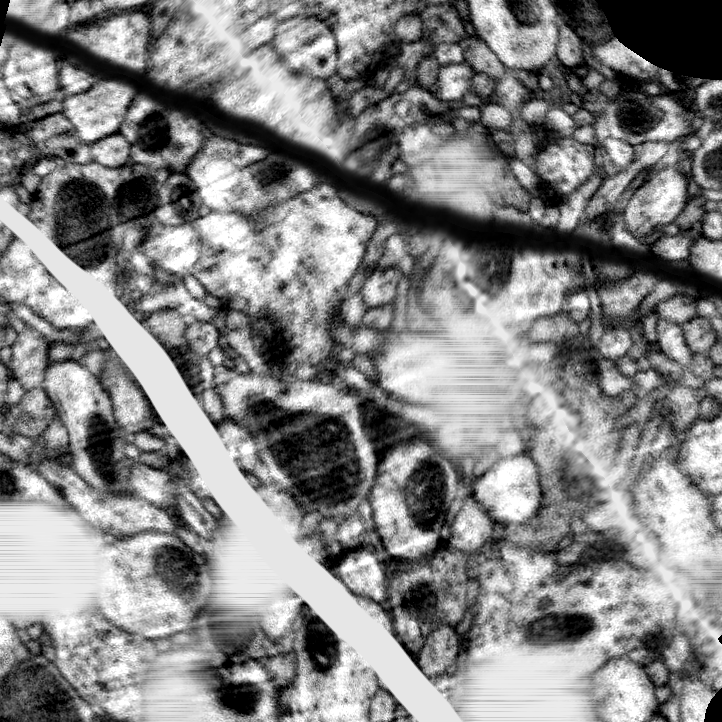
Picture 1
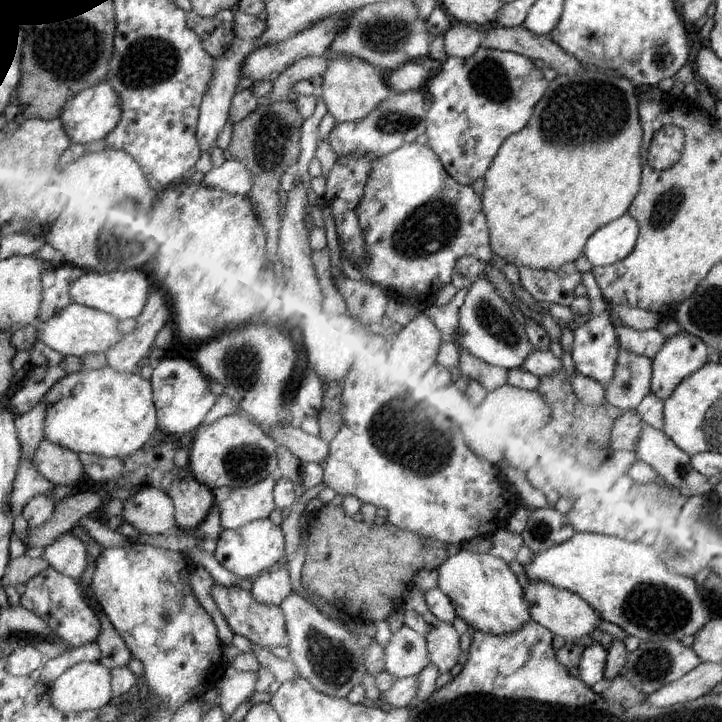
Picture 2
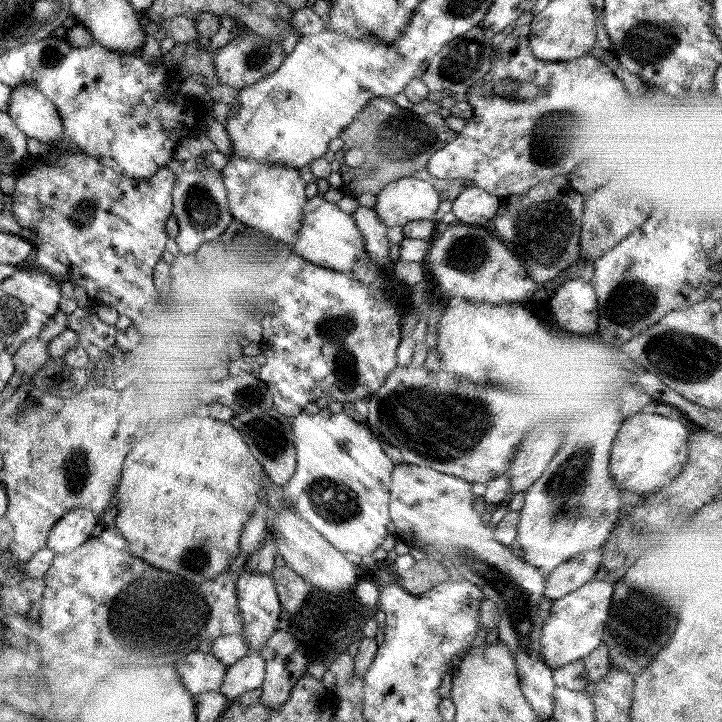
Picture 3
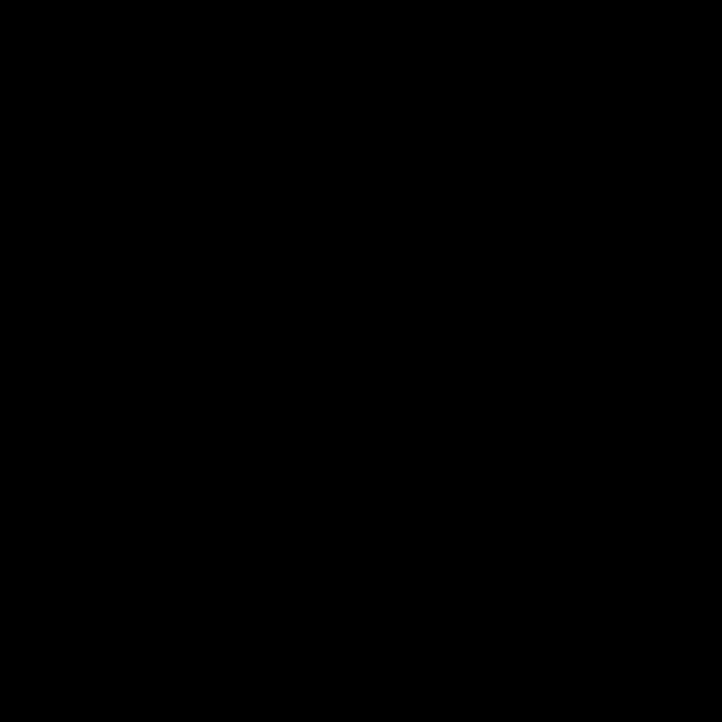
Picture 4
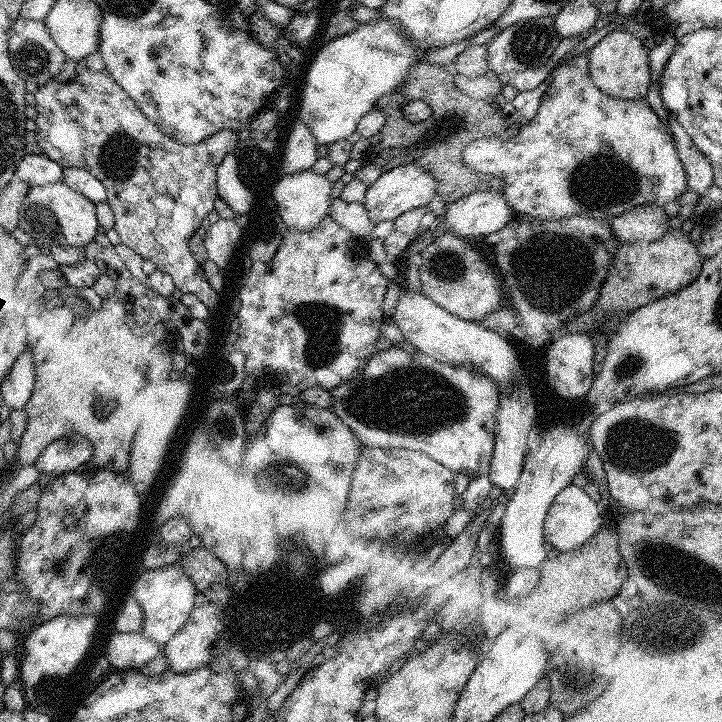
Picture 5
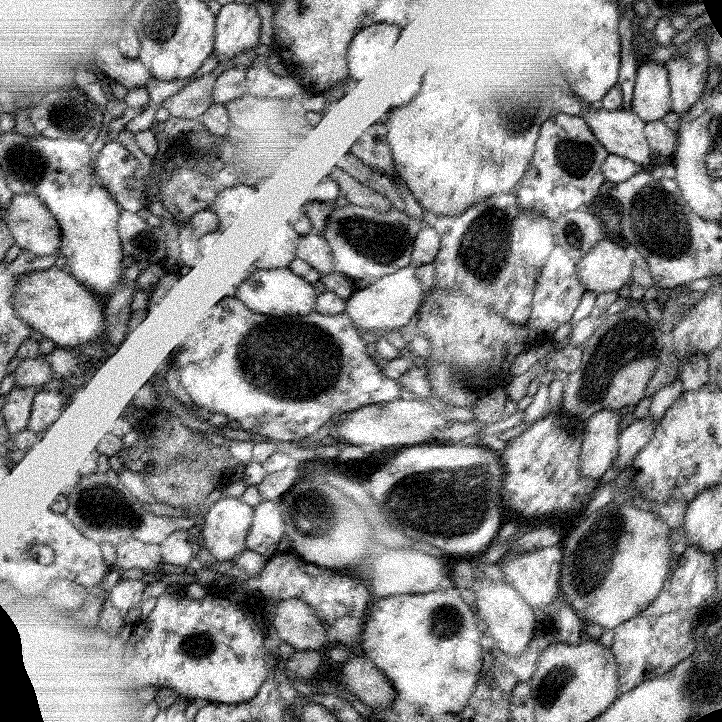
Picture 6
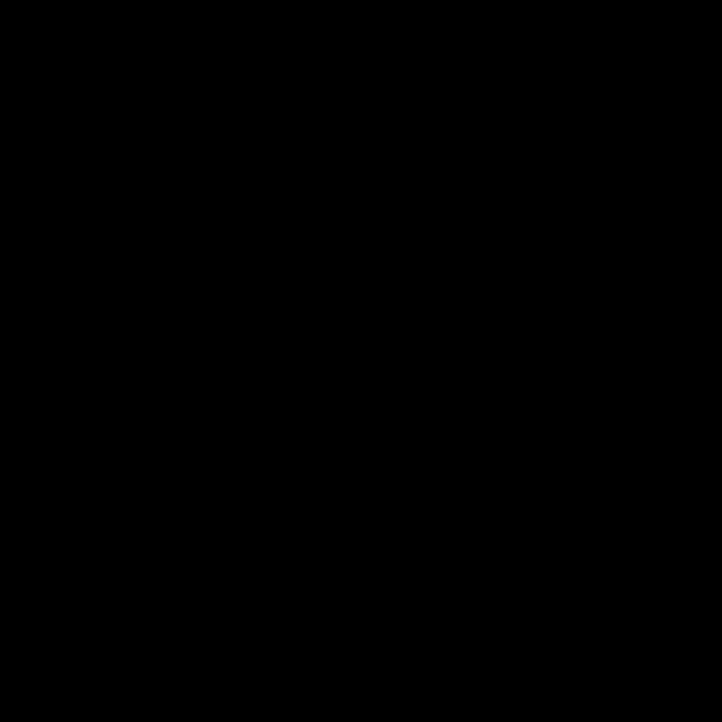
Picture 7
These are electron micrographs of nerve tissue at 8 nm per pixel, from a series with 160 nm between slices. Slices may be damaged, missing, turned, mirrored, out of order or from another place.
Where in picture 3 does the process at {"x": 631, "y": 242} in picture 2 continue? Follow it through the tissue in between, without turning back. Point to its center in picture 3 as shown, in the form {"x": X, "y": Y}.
{"x": 69, "y": 532}

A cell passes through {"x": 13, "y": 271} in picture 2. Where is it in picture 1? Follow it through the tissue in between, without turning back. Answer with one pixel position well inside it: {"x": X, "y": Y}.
{"x": 210, "y": 698}

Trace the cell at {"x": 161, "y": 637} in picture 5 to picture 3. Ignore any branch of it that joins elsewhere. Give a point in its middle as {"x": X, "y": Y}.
{"x": 259, "y": 610}

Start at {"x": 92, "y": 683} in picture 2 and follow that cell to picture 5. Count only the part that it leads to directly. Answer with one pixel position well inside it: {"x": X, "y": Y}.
{"x": 618, "y": 64}

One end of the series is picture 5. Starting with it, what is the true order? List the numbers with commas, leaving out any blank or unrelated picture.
5, 3, 1, 6, 2

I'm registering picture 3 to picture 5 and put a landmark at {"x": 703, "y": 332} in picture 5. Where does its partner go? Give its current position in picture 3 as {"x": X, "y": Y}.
{"x": 684, "y": 248}

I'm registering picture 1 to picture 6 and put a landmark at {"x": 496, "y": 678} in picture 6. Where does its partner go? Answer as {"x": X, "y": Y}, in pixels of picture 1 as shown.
{"x": 290, "y": 695}

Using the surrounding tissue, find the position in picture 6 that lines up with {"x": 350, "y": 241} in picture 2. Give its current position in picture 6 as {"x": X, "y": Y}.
{"x": 497, "y": 342}

